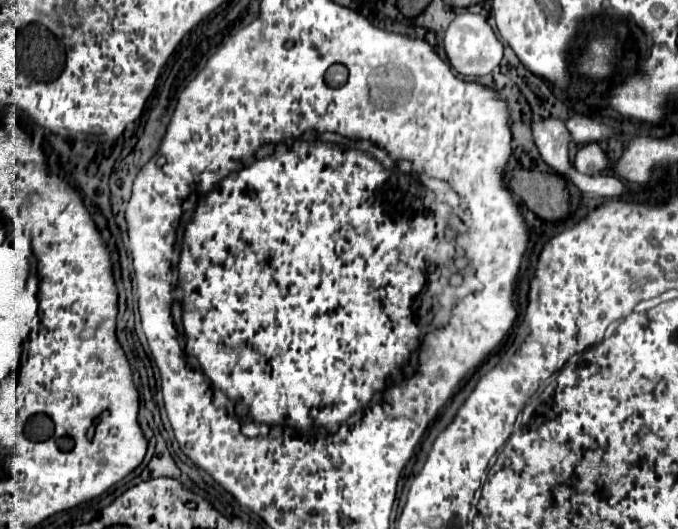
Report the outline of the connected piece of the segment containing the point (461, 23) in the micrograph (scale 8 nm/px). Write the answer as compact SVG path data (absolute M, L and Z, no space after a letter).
M461 13L453 19L453 23L447 27L445 37L445 53L451 63L451 67L467 77L479 77L493 73L499 67L499 61L503 59L503 43L495 35L493 27L487 21L487 15L481 13Z

